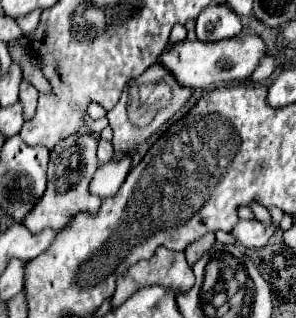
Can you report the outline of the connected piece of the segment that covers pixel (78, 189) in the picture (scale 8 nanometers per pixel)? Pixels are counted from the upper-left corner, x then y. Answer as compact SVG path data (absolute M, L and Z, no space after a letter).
M81 132L75 140L65 138L51 150L49 170L47 170L47 188L33 210L25 216L23 226L31 232L41 232L45 228L59 230L63 228L77 212L97 212L101 200L89 194L89 182L99 168L97 160L97 138L93 134Z

